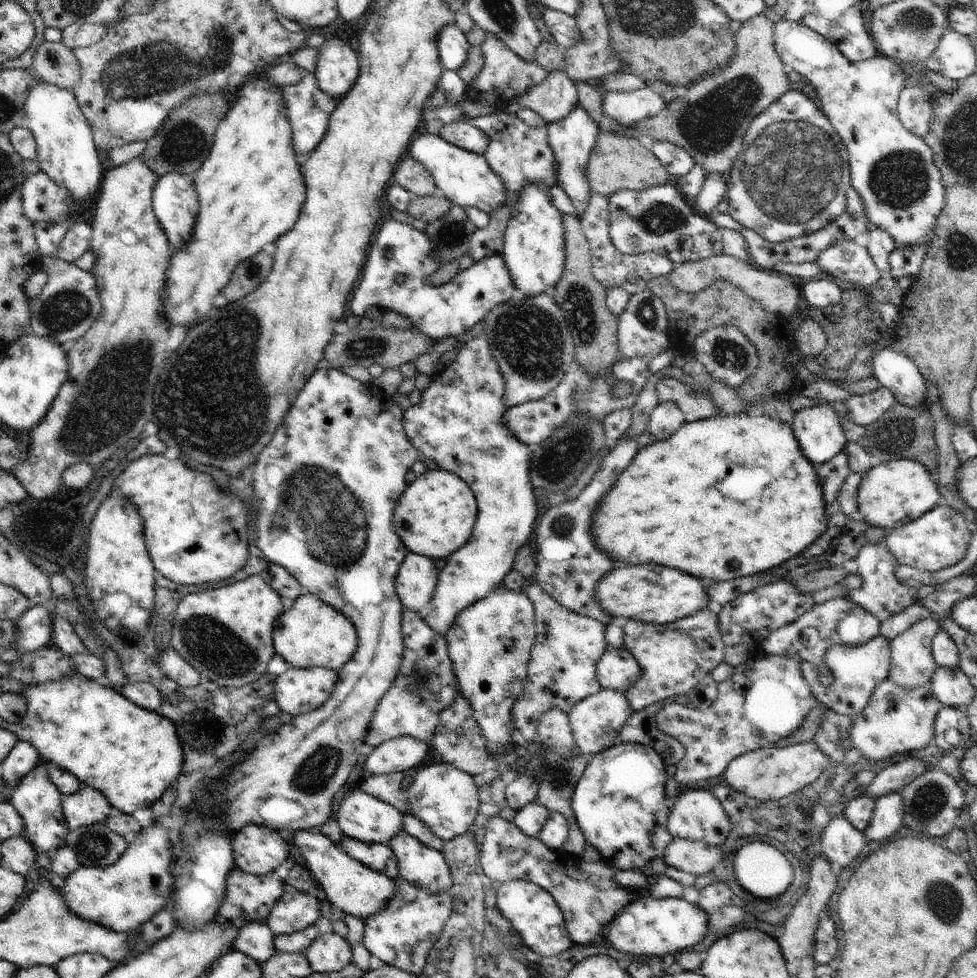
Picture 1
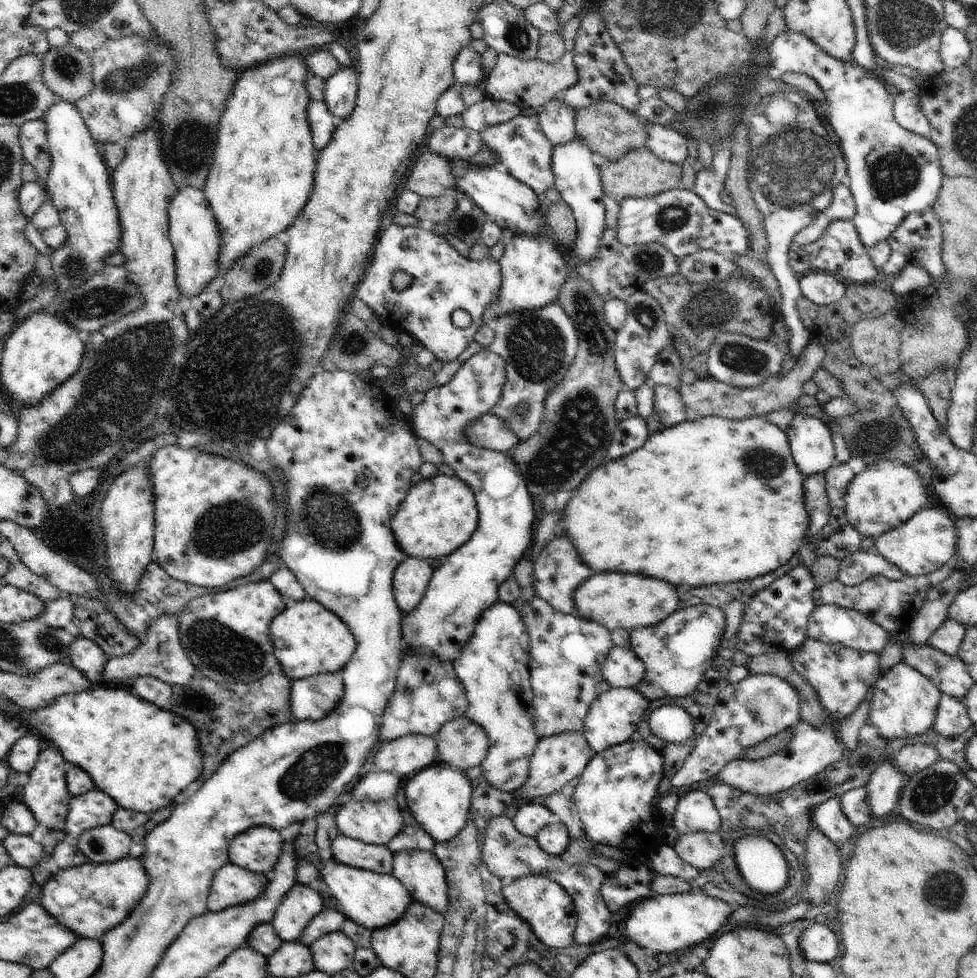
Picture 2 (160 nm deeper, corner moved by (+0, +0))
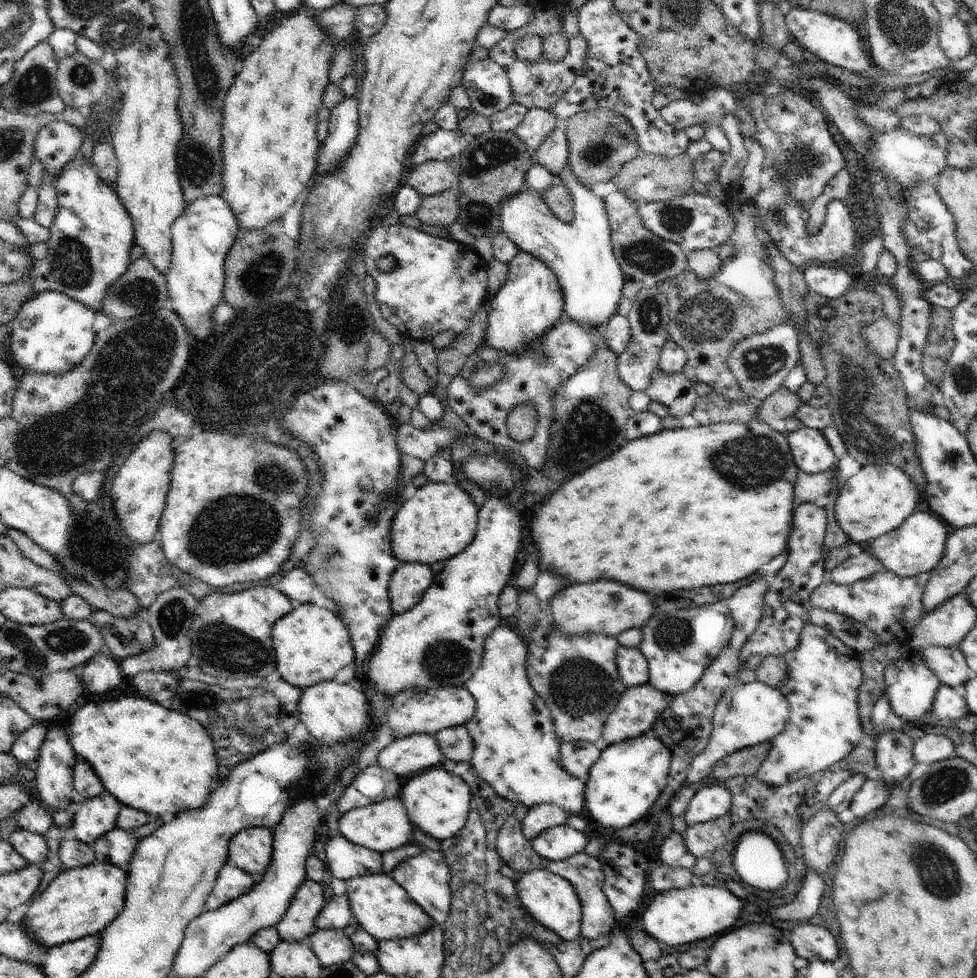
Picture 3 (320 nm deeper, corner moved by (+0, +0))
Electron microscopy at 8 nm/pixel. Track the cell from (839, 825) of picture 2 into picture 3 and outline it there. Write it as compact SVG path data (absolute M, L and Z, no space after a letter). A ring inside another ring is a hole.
M854 773L848 780L845 780L828 799L827 806L837 814L837 817L847 825L851 826L856 820L850 805L852 804L854 795L862 788L866 782L867 776L864 773Z

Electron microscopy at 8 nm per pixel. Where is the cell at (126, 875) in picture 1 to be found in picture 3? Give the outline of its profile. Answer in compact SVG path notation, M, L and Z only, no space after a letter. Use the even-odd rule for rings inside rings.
M94 862L87 867L62 869L60 874L31 901L23 920L23 931L41 947L49 949L69 943L85 936L100 934L108 922L112 922L124 908L124 890L126 890L127 874L117 866L108 863Z

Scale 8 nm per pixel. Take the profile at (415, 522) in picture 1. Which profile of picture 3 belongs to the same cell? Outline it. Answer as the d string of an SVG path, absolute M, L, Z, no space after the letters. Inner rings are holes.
M456 482L428 483L400 504L390 525L391 549L401 563L422 563L429 567L460 554L474 540L479 508L472 496Z

